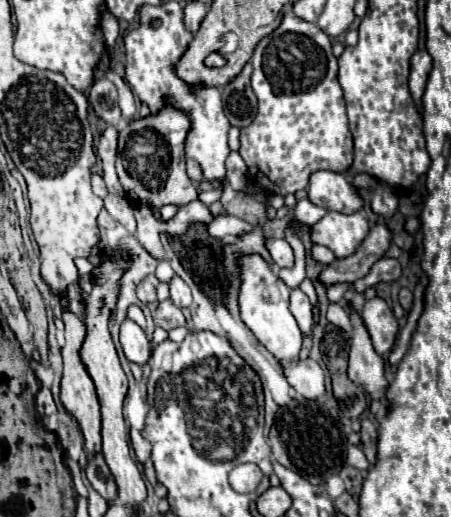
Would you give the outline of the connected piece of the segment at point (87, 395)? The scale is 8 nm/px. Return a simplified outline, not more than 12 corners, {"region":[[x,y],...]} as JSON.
{"region":[[64,312],[60,400],[84,434],[88,458],[102,452],[100,404],[80,362],[86,328]]}

